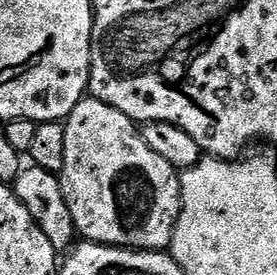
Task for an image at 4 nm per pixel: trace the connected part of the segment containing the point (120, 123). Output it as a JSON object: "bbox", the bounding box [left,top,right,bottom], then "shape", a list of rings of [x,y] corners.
{"bbox":[62,95,181,251],"shape":[[[92,95],[83,96],[78,101],[73,110],[68,114],[64,121],[66,134],[64,135],[64,153],[62,155],[62,166],[66,168],[66,191],[63,193],[64,199],[67,201],[68,209],[71,211],[74,220],[74,228],[87,241],[96,241],[101,245],[111,247],[125,247],[135,251],[162,251],[171,244],[171,237],[174,231],[174,223],[178,217],[178,210],[181,205],[181,183],[179,181],[179,170],[174,169],[168,163],[168,159],[160,159],[160,155],[156,155],[156,151],[152,151],[152,147],[148,147],[148,143],[144,143],[139,126],[130,120],[128,115],[124,115],[120,111],[116,111],[116,107],[112,107],[108,103],[98,101]]]}

